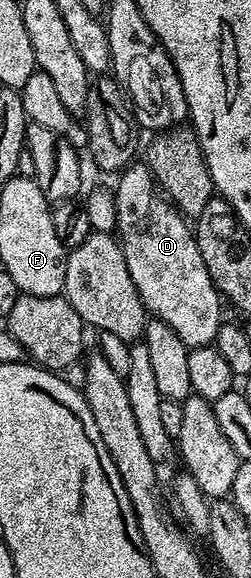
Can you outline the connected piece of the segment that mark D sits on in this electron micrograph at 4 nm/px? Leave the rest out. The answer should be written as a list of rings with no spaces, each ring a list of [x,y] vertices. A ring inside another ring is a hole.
[[[130,163],[118,180],[117,188],[113,190],[115,230],[128,271],[146,311],[175,328],[176,335],[190,348],[214,343],[223,322],[223,300],[203,264],[192,227],[184,215],[159,193],[146,163]]]

